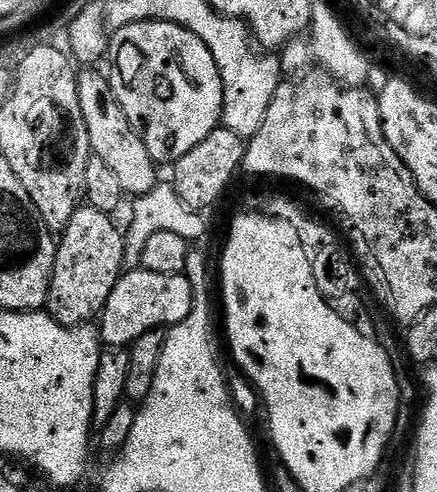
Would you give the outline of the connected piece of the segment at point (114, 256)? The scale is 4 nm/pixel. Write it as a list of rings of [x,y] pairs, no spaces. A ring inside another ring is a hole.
[[[87,204],[77,209],[57,243],[47,313],[66,327],[87,325],[99,317],[124,272],[125,248],[125,235],[116,229],[111,215]]]

